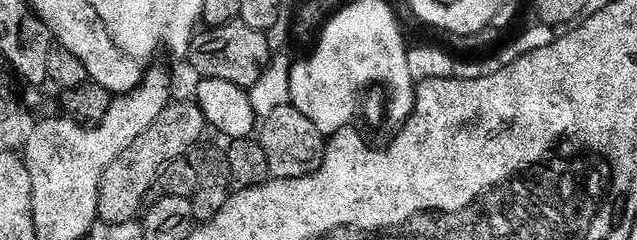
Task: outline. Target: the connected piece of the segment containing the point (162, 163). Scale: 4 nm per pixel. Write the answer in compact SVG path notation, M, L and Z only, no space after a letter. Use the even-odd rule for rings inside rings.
M170 103L163 114L159 114L159 118L155 118L155 122L147 126L147 130L143 130L143 134L139 134L139 138L135 138L135 142L131 142L131 146L127 146L127 150L123 150L115 162L111 162L111 166L107 166L101 179L101 193L97 203L98 221L102 224L134 223L142 211L141 203L146 203L155 178L173 160L188 157L191 149L202 143L201 135L204 132L207 132L205 115L197 103Z

